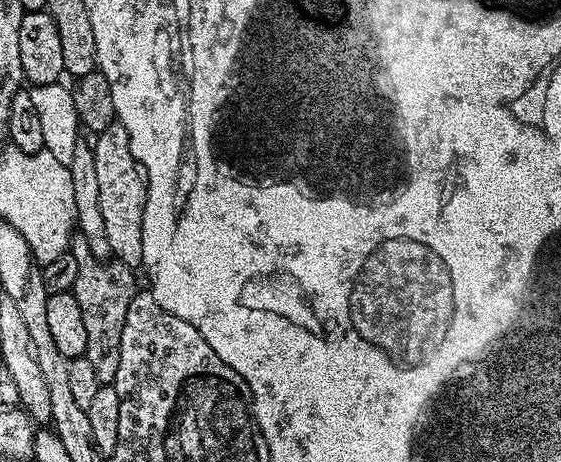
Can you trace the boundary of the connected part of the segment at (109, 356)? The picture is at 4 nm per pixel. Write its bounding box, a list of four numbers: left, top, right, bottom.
[72,241,136,385]

